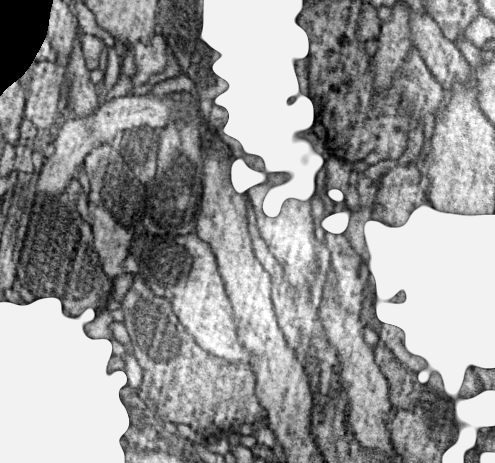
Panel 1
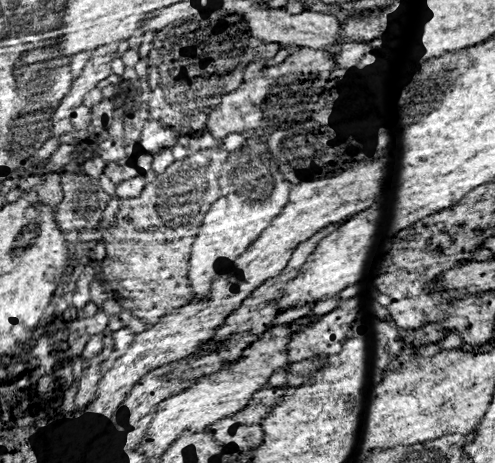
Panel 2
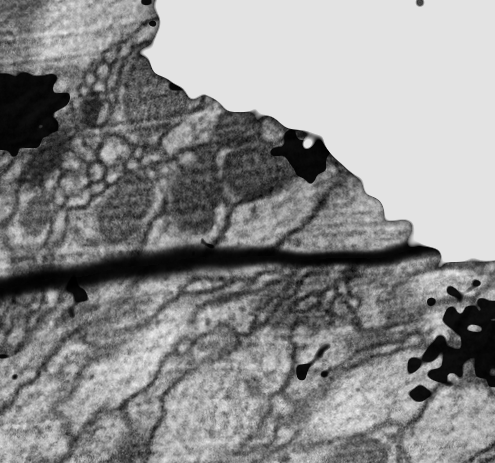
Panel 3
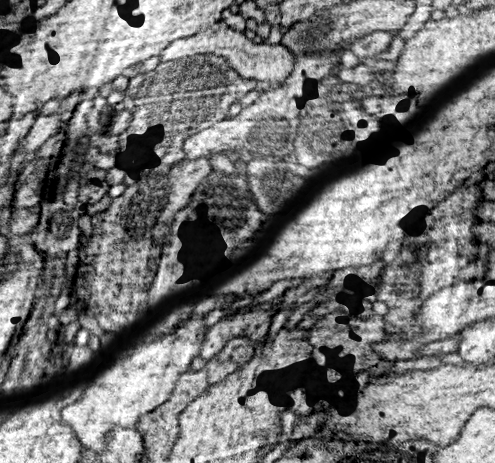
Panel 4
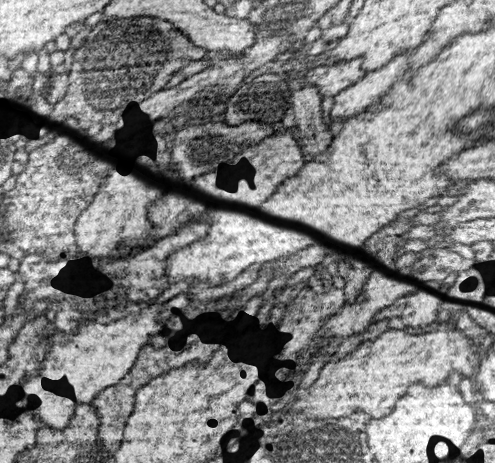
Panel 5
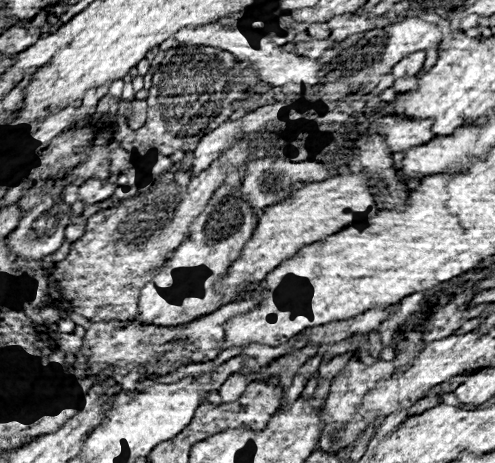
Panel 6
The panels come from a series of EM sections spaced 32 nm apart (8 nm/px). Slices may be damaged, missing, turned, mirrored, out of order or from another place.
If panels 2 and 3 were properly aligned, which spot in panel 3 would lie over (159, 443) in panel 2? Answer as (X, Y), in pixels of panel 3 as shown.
(84, 411)

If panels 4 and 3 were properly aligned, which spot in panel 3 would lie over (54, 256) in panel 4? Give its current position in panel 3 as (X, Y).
(20, 255)

